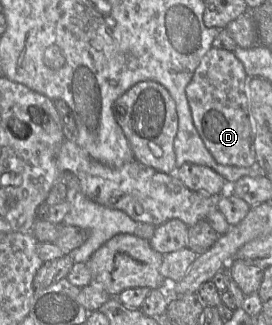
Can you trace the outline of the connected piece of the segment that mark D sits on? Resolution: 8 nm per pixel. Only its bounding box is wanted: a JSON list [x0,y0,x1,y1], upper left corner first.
[185,47,256,167]

